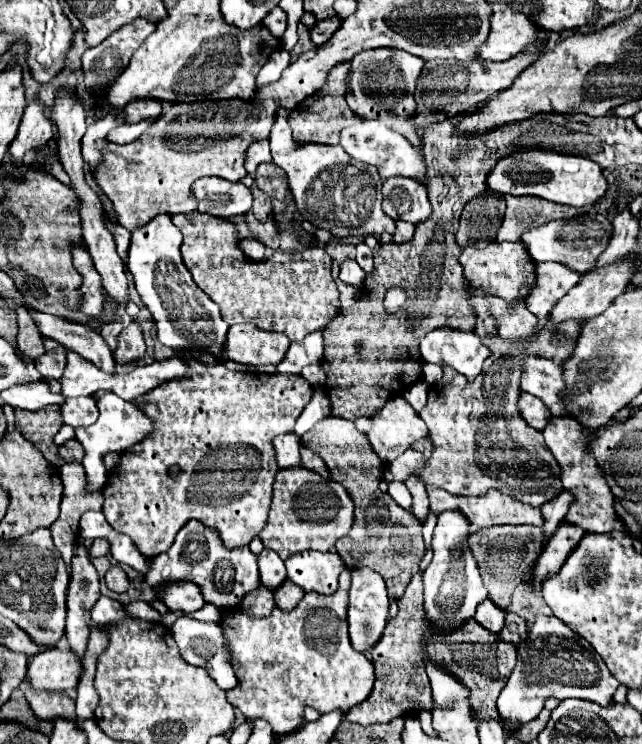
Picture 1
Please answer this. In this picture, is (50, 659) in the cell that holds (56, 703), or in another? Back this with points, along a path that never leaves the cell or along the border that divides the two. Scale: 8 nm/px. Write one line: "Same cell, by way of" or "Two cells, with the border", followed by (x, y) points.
Two cells, with the border (25, 681), (28, 681), (28, 685), (31, 687), (31, 690), (34, 690), (35, 692), (43, 691), (65, 693)

